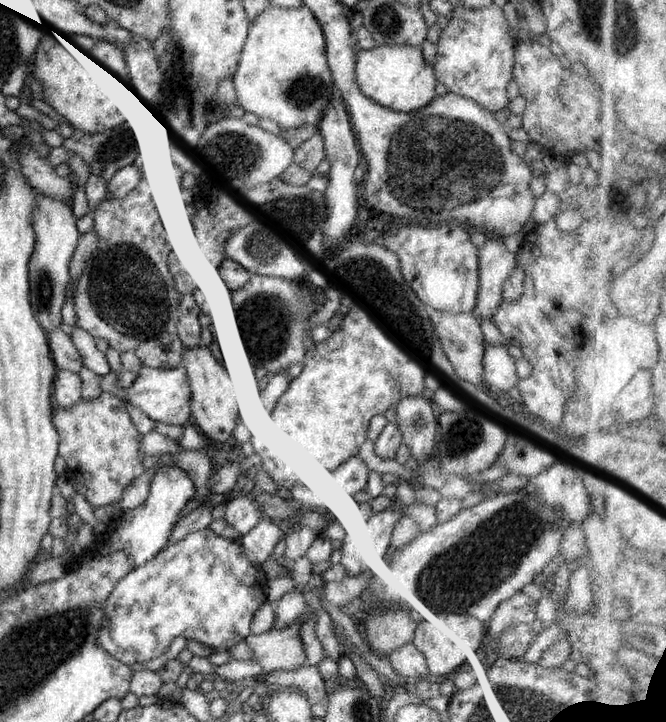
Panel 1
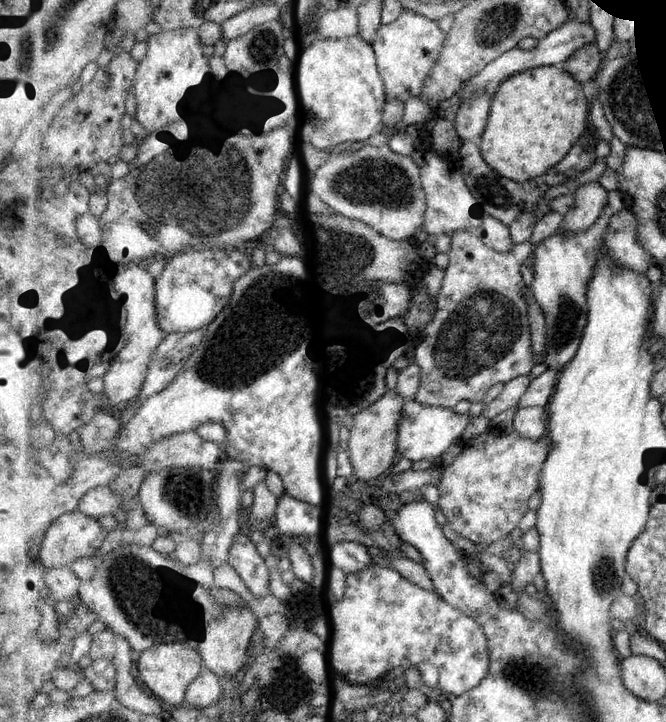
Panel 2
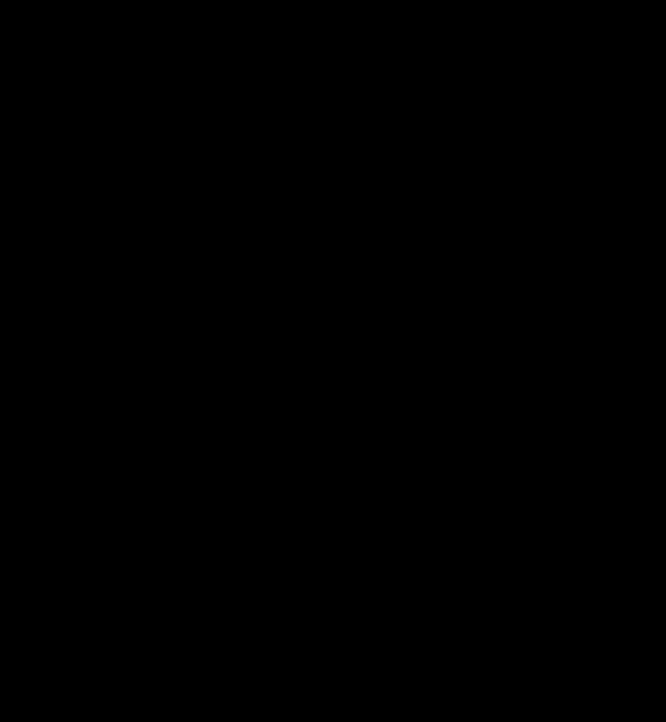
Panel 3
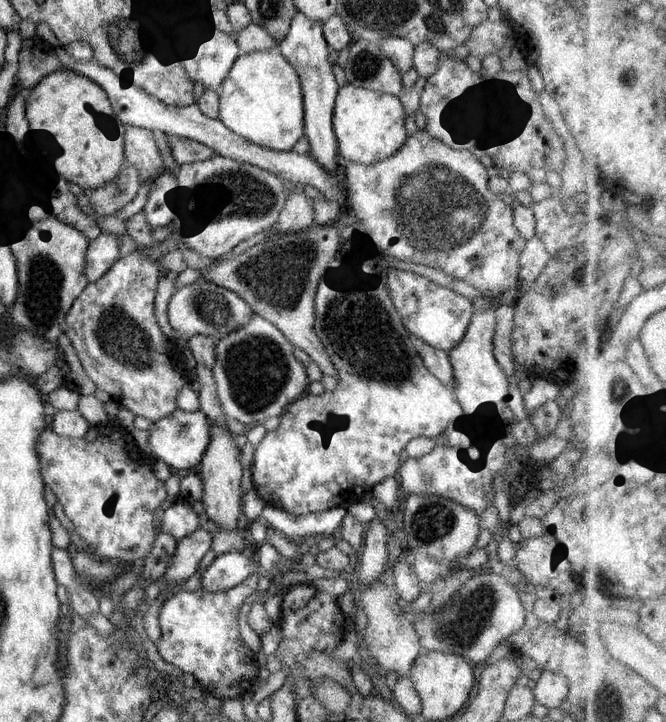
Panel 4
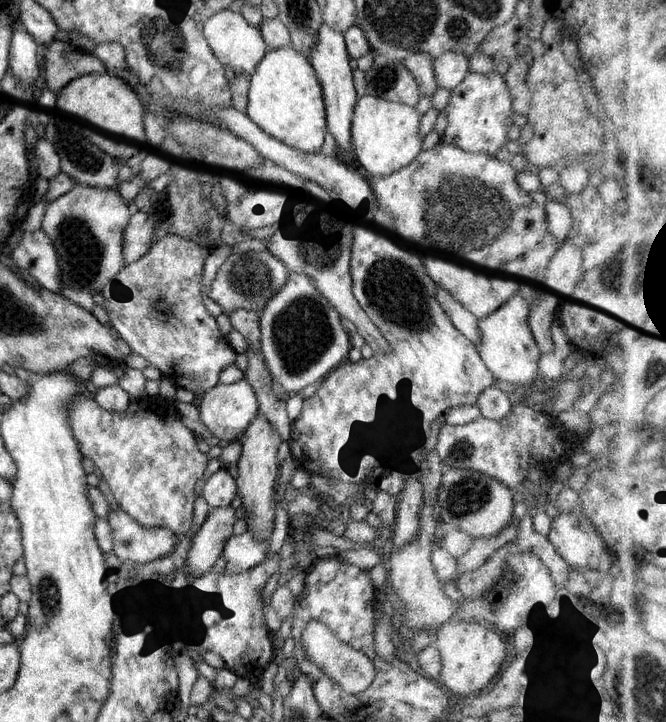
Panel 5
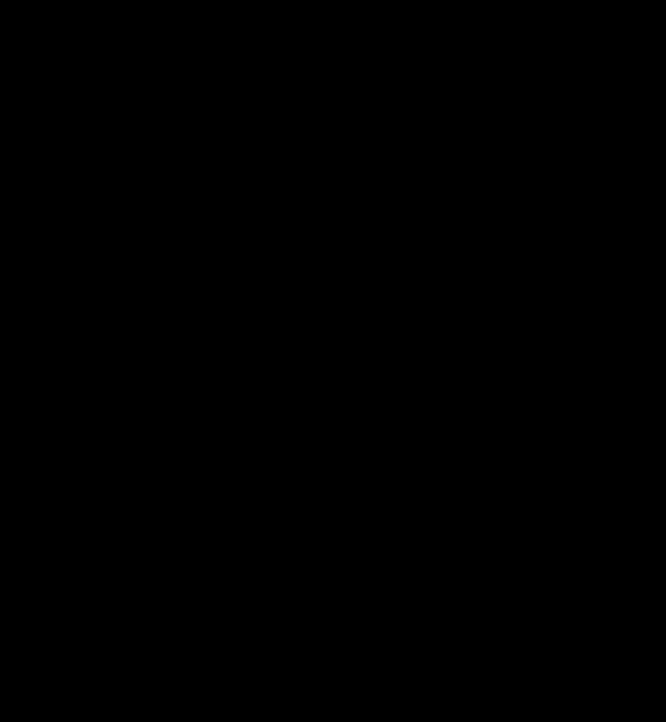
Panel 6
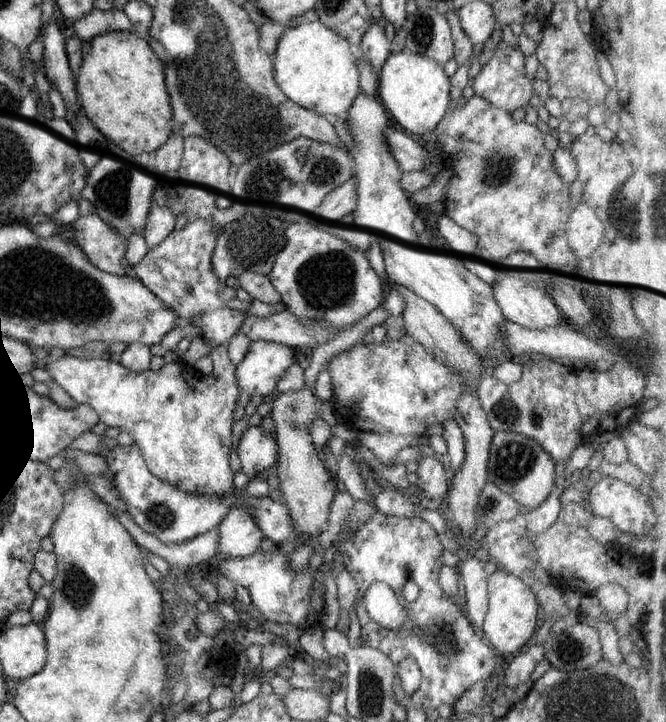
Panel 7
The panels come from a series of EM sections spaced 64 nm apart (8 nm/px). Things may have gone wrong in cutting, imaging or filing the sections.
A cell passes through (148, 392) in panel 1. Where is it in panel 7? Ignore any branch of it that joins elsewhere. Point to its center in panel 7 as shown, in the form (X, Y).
(258, 373)

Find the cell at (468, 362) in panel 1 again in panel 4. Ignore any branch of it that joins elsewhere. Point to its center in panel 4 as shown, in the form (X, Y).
(437, 361)

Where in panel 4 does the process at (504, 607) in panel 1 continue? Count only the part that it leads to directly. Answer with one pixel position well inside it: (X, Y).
(496, 681)

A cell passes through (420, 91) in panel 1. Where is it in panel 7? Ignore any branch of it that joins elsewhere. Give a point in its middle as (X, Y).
(419, 94)

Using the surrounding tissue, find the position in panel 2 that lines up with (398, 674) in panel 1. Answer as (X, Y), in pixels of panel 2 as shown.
(213, 704)

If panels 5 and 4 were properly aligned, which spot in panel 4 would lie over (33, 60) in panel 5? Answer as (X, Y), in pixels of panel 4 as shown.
(3, 56)

